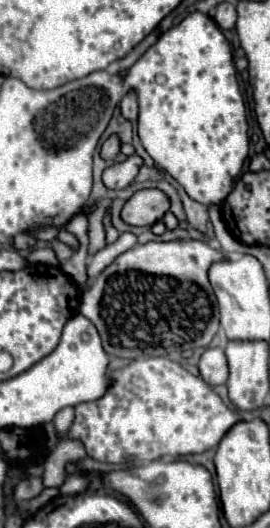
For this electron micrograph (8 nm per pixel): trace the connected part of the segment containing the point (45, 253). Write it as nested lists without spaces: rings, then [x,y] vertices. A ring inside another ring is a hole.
[[[45,247],[45,249],[33,249],[29,255],[27,255],[27,261],[29,263],[47,263],[47,265],[59,265],[59,259],[55,255],[53,249]]]

